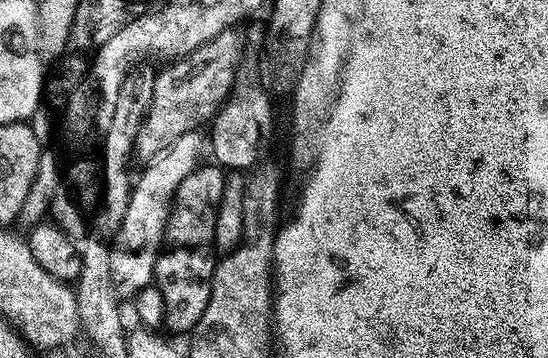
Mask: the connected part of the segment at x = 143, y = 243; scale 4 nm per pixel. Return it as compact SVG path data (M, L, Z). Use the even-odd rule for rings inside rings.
M197 129L186 132L172 147L167 147L161 155L156 156L147 164L144 172L135 176L132 184L130 205L126 205L126 217L122 217L122 225L118 229L115 239L110 243L110 277L114 277L114 289L121 297L135 297L140 290L153 286L156 277L156 258L159 257L166 243L168 219L172 215L172 200L176 197L178 185L194 173L194 169L201 166L200 159L206 155L206 135L203 130Z

